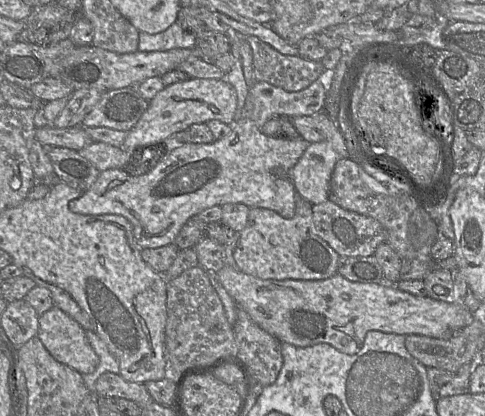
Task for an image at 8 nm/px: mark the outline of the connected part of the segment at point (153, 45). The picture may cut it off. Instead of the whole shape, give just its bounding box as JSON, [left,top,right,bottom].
[138,21,196,52]

